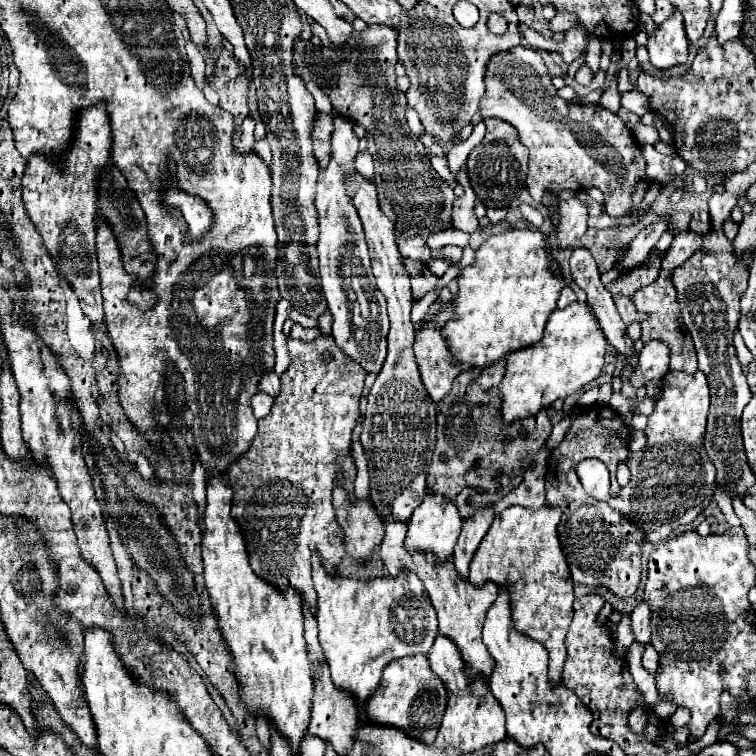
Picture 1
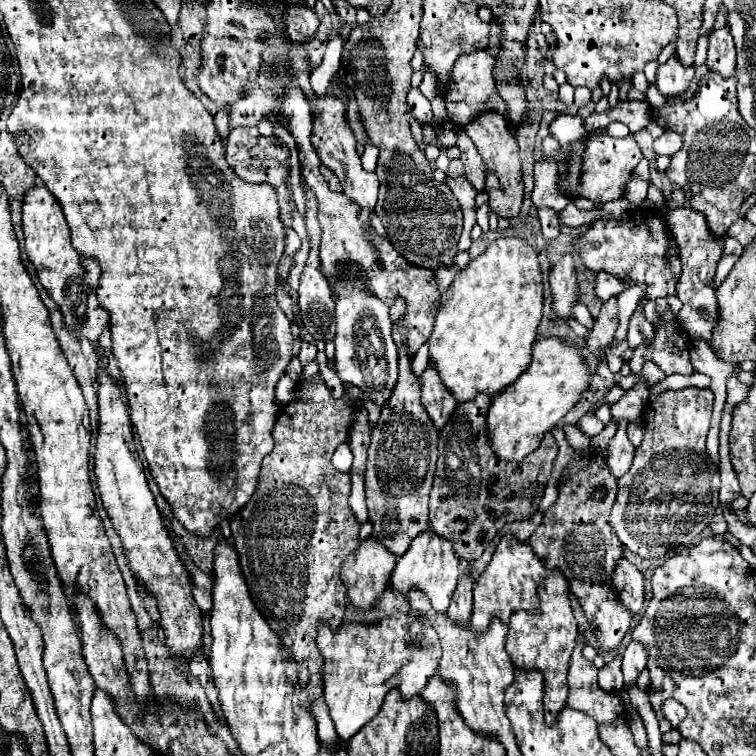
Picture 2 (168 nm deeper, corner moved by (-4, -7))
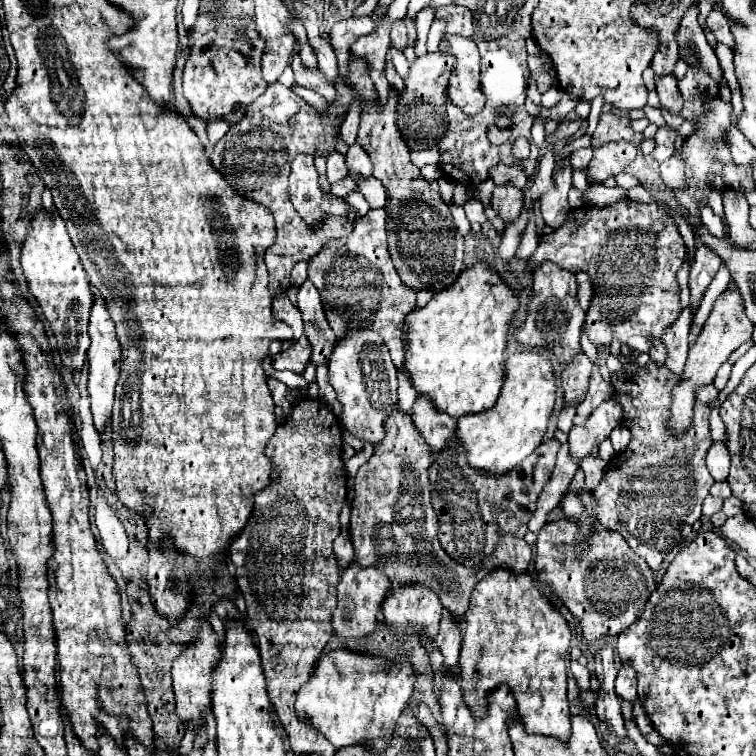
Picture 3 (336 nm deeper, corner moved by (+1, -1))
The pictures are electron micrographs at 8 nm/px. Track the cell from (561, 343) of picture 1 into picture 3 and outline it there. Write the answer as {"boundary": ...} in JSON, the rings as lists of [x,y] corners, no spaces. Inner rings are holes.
{"boundary":[[[512,354],[506,360],[506,382],[502,384],[502,394],[498,396],[498,402],[480,414],[468,414],[458,418],[456,426],[456,440],[462,442],[462,448],[466,450],[468,466],[488,472],[488,474],[506,474],[508,470],[516,468],[526,456],[530,456],[542,442],[542,436],[546,432],[548,418],[552,414],[552,406],[556,400],[556,382],[552,376],[550,360],[544,354]]]}

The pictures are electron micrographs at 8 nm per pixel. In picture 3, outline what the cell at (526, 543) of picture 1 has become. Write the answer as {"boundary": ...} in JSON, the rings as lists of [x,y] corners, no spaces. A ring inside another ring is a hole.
{"boundary":[[[506,568],[492,570],[478,582],[470,608],[464,616],[460,650],[460,686],[464,702],[472,706],[474,718],[484,718],[486,696],[506,684],[516,698],[518,716],[528,734],[570,740],[570,706],[566,698],[566,654],[570,628],[564,616],[540,594],[526,572],[512,574]]]}

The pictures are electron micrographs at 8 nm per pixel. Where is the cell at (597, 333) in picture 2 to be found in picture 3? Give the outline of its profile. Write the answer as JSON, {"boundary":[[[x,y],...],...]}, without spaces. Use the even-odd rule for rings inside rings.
{"boundary":[[[584,352],[572,360],[570,368],[568,366],[564,368],[562,378],[560,378],[562,388],[564,388],[564,406],[578,408],[584,402],[590,374],[592,374],[592,362],[588,360]]]}

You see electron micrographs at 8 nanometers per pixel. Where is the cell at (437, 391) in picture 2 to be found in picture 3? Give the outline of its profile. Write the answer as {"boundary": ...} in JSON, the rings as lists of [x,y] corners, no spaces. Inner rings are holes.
{"boundary":[[[420,396],[416,400],[412,408],[412,422],[430,446],[434,456],[438,456],[444,450],[444,446],[450,442],[456,430],[456,420],[444,412],[434,410],[432,402],[428,402],[426,396]]]}

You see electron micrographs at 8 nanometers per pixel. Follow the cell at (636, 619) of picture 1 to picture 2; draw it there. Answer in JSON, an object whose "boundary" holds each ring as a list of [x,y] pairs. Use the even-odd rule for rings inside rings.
{"boundary":[[[635,640],[629,642],[625,654],[623,654],[623,676],[625,676],[625,684],[631,684],[637,680],[639,672],[645,668],[647,664],[647,650],[637,644]]]}

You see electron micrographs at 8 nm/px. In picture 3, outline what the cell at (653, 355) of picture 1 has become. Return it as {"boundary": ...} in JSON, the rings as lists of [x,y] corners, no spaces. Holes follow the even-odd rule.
{"boundary":[[[604,400],[582,426],[568,432],[570,454],[582,462],[584,456],[598,456],[598,446],[622,422],[622,406],[616,400]]]}

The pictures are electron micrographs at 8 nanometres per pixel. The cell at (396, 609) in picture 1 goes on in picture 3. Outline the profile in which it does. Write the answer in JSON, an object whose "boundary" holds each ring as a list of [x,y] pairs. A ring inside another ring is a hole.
{"boundary":[[[332,650],[314,666],[310,680],[298,692],[294,708],[298,720],[306,720],[316,732],[322,732],[336,750],[366,744],[372,754],[382,754],[392,738],[398,716],[408,706],[412,688],[414,672],[406,662],[392,664],[360,652]]]}

